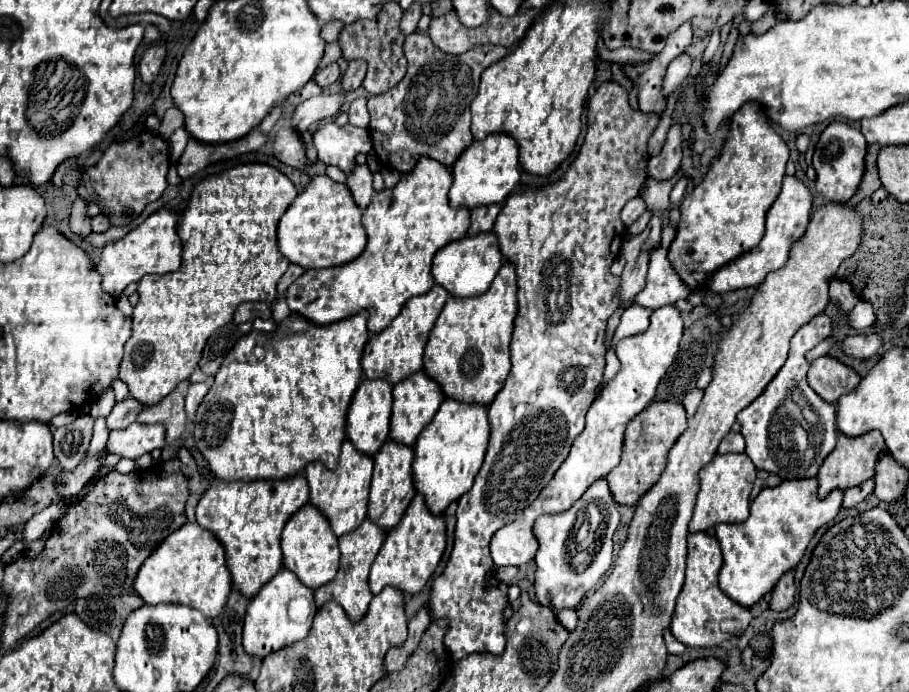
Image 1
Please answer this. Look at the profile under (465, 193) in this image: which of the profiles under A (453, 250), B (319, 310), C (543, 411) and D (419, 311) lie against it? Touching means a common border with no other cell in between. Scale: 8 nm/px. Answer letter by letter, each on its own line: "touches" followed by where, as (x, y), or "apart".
A: apart
B: touches (448, 193)
C: touches (510, 193)
D: apart

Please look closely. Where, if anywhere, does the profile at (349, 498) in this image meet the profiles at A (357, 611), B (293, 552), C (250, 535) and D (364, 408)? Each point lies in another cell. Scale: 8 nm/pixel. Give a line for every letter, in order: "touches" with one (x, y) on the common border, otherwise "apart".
A: touches (352, 529)
B: touches (325, 517)
C: touches (308, 487)
D: touches (357, 448)

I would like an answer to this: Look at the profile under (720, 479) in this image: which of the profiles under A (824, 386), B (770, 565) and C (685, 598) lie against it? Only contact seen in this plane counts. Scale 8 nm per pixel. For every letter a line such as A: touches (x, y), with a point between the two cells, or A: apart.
A: apart
B: touches (735, 522)
C: touches (700, 531)

